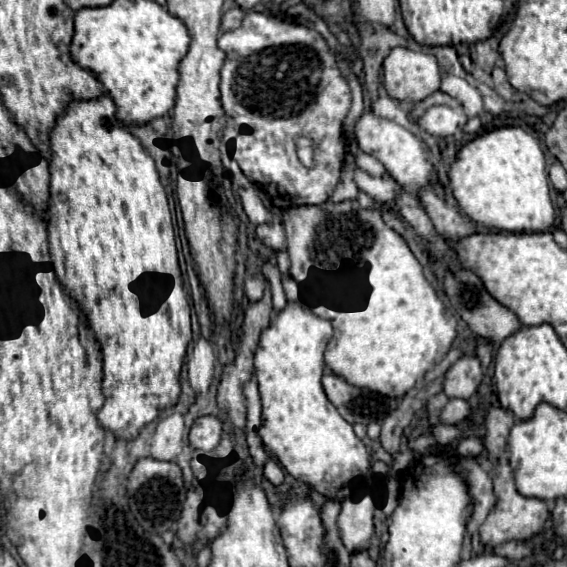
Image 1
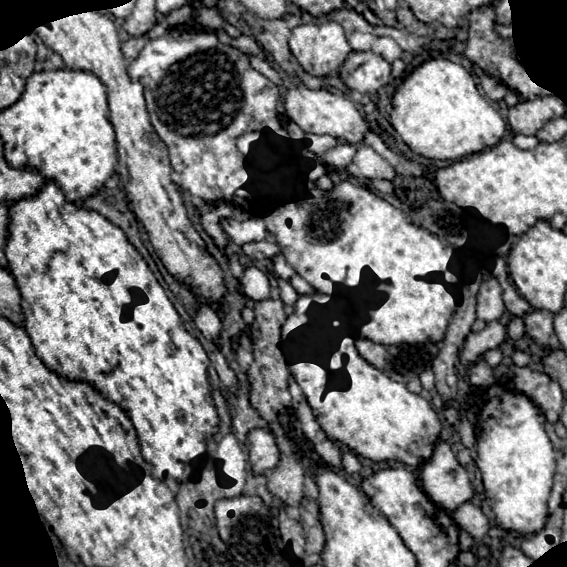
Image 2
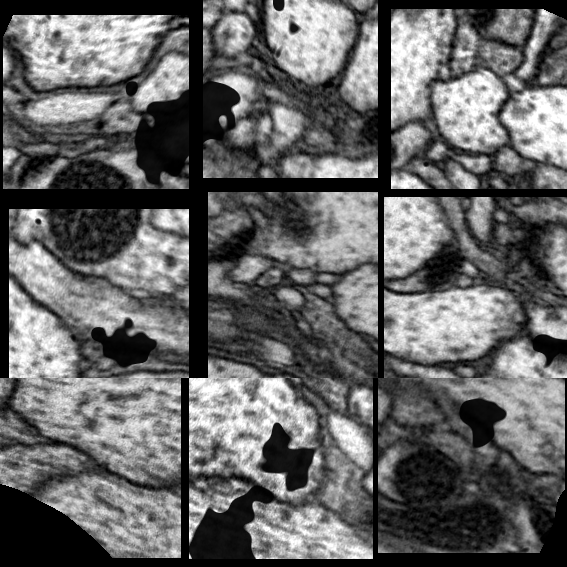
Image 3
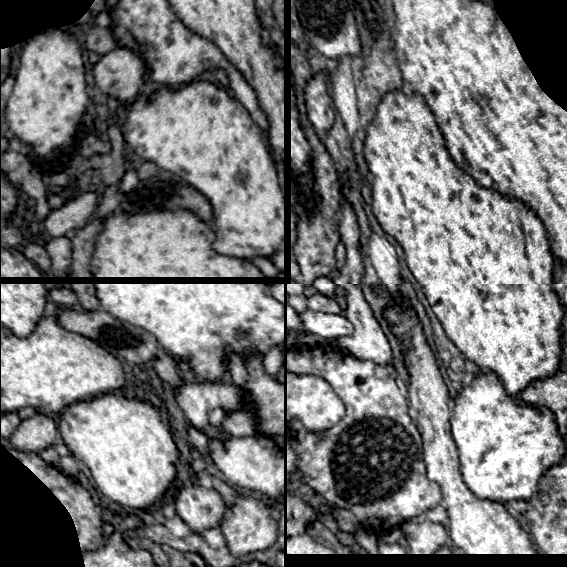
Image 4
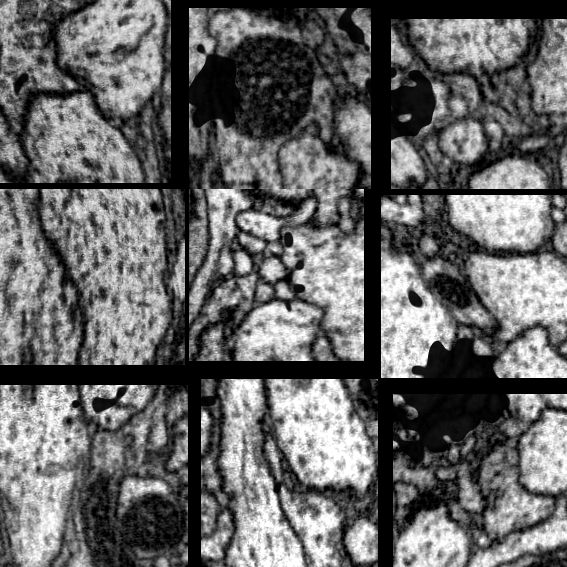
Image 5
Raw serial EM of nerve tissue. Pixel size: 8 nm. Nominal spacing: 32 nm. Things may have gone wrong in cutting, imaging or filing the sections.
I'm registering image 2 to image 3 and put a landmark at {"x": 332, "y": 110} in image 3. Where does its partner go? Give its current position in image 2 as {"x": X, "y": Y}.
{"x": 419, "y": 179}

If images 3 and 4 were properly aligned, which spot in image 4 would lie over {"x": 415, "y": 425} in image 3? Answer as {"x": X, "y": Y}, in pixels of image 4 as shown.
{"x": 299, "y": 53}

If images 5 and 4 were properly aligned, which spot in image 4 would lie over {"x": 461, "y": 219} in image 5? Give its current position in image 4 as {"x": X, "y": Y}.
{"x": 147, "y": 415}

